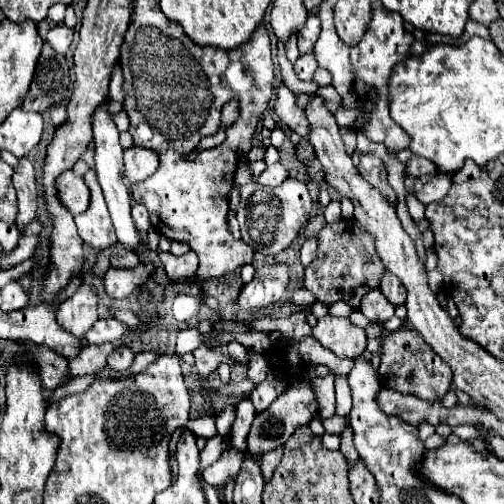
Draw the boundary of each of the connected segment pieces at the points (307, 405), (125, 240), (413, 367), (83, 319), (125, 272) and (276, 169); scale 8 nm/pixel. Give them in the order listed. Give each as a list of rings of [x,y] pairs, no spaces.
[[[303,381],[301,385],[291,383],[285,389],[285,393],[281,393],[265,411],[261,411],[255,417],[251,431],[247,435],[245,453],[251,457],[259,457],[259,455],[265,455],[265,453],[277,449],[279,445],[285,445],[287,439],[293,435],[293,431],[301,425],[307,425],[315,415],[317,415],[317,403],[315,403],[315,395],[313,395],[311,385],[307,381]]]
[[[101,107],[95,113],[93,131],[95,131],[95,139],[93,139],[95,141],[95,171],[97,171],[99,185],[103,189],[103,195],[105,195],[105,201],[107,201],[113,225],[115,225],[117,241],[121,245],[125,245],[127,249],[131,249],[135,253],[141,253],[143,241],[141,241],[139,229],[135,227],[135,221],[131,217],[131,193],[129,193],[129,187],[127,187],[125,177],[123,177],[123,149],[119,145],[119,131],[117,131],[113,119],[107,113],[107,107]]]
[[[401,327],[397,331],[387,333],[383,339],[383,355],[381,355],[381,365],[379,365],[379,379],[385,387],[391,387],[401,393],[413,393],[419,395],[425,401],[433,399],[443,399],[445,393],[451,389],[451,369],[431,347],[423,341],[423,337],[415,329]]]
[[[81,281],[79,289],[63,301],[57,309],[57,323],[63,325],[65,331],[83,337],[89,327],[99,319],[99,289],[93,283]]]
[[[139,263],[133,269],[113,269],[113,267],[109,267],[107,273],[103,275],[103,289],[105,289],[109,299],[123,301],[139,285],[143,285],[149,279],[151,271],[153,271],[151,265],[145,265],[145,263]]]
[[[275,163],[275,165],[265,167],[265,171],[257,177],[257,183],[263,185],[263,187],[277,187],[277,185],[281,185],[287,177],[289,177],[287,167],[285,167],[283,163]]]

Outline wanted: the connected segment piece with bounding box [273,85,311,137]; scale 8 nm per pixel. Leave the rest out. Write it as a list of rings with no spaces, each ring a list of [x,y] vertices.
[[[281,85],[279,91],[277,91],[277,101],[275,101],[275,107],[273,107],[275,115],[291,129],[295,131],[299,137],[309,137],[311,133],[311,127],[307,123],[307,117],[303,113],[303,109],[295,103],[295,95],[291,93],[289,87]]]

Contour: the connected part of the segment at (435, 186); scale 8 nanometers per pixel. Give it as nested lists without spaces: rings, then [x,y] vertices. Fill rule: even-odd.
[[[441,171],[435,179],[431,179],[429,183],[425,183],[423,189],[415,193],[415,197],[419,201],[423,201],[423,203],[431,203],[431,201],[443,199],[449,193],[449,189],[451,189],[451,175],[447,175],[447,173]]]

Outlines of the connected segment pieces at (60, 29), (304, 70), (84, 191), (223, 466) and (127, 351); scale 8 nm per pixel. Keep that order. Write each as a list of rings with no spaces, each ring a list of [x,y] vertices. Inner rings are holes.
[[[57,25],[47,33],[47,43],[55,49],[57,55],[65,55],[71,41],[73,41],[73,29],[69,29],[67,25]]]
[[[313,53],[301,55],[301,57],[295,61],[295,73],[297,73],[297,77],[299,77],[301,81],[311,81],[315,69],[317,69],[317,63],[315,63]]]
[[[65,171],[59,177],[57,187],[59,187],[59,199],[61,199],[61,203],[73,215],[79,215],[79,213],[87,211],[87,207],[91,203],[91,195],[89,195],[89,187],[85,185],[83,177],[73,175],[73,171]]]
[[[229,431],[227,435],[223,435],[221,457],[203,471],[203,477],[209,485],[225,489],[225,485],[229,481],[235,481],[235,477],[239,475],[243,461],[245,461],[245,453],[231,445],[231,431]]]
[[[119,347],[107,357],[107,365],[115,371],[125,371],[133,363],[133,357],[135,357],[135,353],[131,351],[131,347]]]

